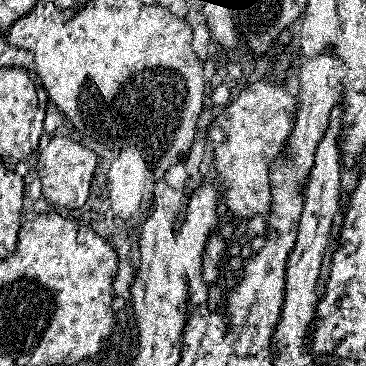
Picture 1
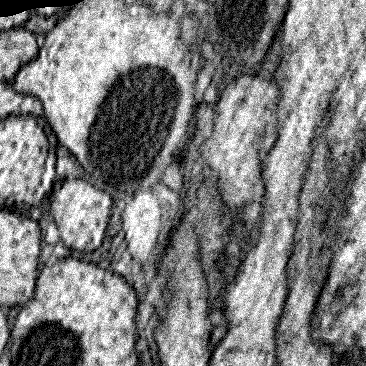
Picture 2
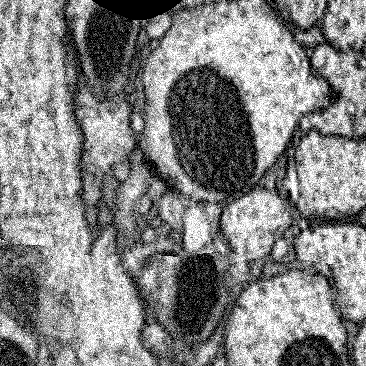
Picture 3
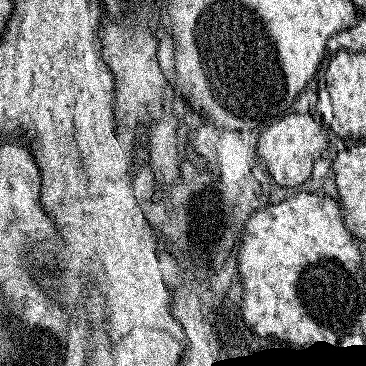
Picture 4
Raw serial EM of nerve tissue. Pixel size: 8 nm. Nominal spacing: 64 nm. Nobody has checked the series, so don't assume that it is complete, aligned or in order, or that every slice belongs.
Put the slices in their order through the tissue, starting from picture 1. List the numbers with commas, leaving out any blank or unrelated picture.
1, 2, 4, 3

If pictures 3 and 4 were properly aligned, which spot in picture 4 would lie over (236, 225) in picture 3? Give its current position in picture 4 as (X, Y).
(272, 152)

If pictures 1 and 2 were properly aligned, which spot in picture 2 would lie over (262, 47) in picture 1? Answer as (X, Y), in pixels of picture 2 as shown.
(248, 41)

